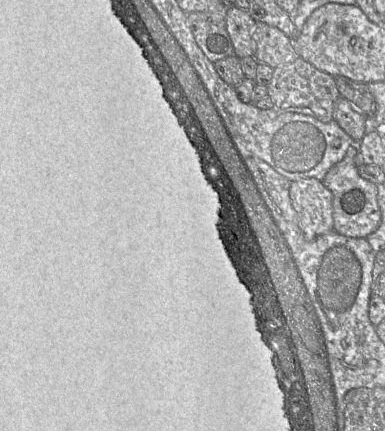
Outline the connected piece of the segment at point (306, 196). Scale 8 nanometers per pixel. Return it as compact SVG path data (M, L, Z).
M303 178L292 181L290 199L306 240L333 230L333 195L323 180Z

